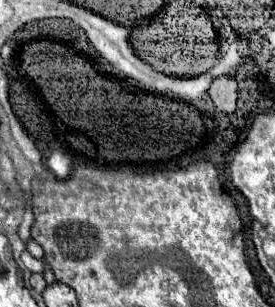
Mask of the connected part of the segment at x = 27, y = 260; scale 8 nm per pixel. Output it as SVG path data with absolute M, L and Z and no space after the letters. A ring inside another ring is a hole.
M22 252L22 262L24 262L24 266L30 272L44 272L44 262L38 260L38 258L34 258L34 256L30 256L28 252Z

